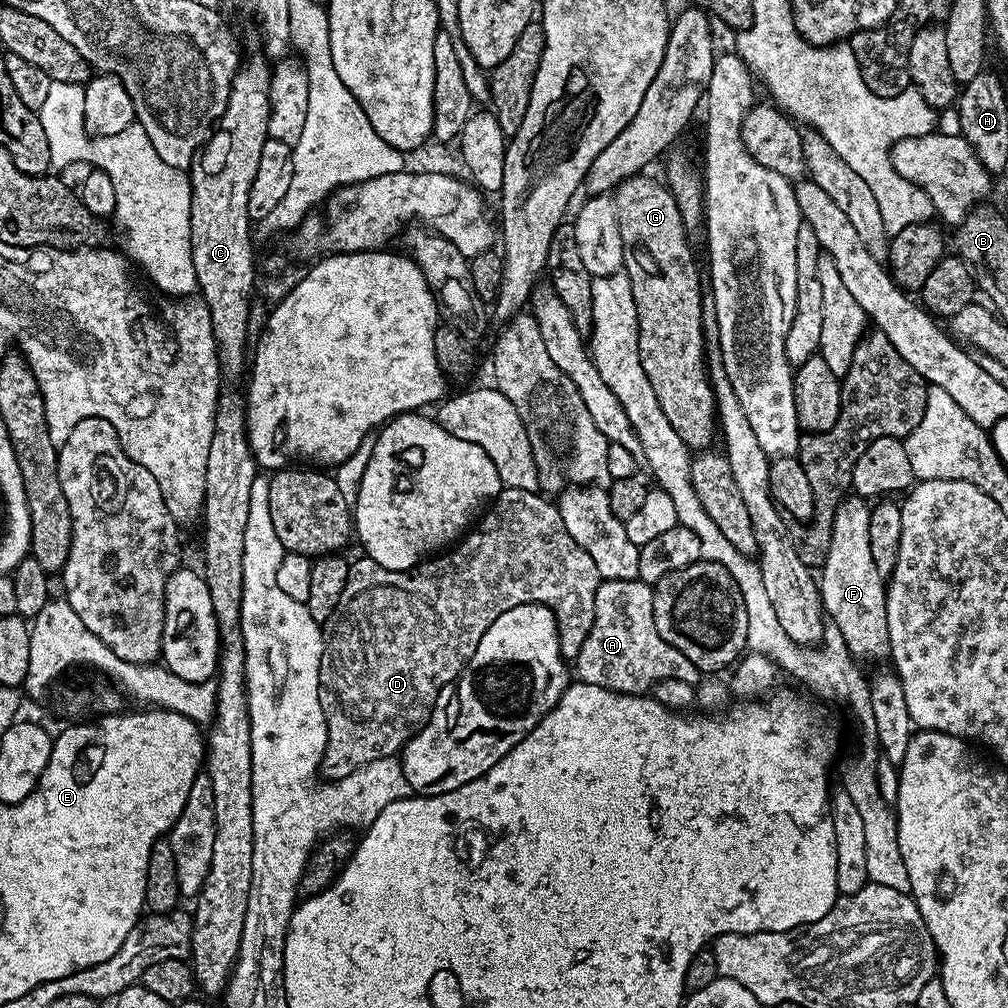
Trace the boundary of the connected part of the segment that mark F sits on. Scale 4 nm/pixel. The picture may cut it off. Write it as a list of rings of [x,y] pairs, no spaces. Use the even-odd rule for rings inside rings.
[[[846,498],[841,502],[832,523],[830,554],[826,554],[826,562],[818,576],[825,613],[830,623],[838,626],[850,655],[860,662],[867,656],[889,655],[886,626],[888,594],[885,577],[878,574],[878,566],[874,566],[874,558],[870,554],[871,513],[867,499]]]

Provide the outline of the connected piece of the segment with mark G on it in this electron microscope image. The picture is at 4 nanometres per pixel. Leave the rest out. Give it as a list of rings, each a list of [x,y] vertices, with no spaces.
[[[641,174],[638,176],[631,176],[629,180],[624,180],[614,189],[614,203],[616,205],[616,217],[620,223],[620,233],[622,234],[622,246],[624,247],[624,267],[623,271],[627,272],[630,278],[630,286],[632,287],[632,293],[634,294],[634,306],[638,310],[638,358],[642,362],[642,370],[646,370],[646,378],[650,378],[650,386],[654,386],[654,398],[658,398],[658,406],[662,406],[662,414],[666,414],[666,422],[670,422],[670,426],[674,426],[674,431],[678,434],[678,438],[682,438],[682,442],[690,450],[708,450],[713,447],[712,439],[717,439],[718,436],[718,415],[716,412],[716,400],[714,393],[712,391],[712,385],[708,379],[708,374],[706,371],[706,357],[704,355],[704,327],[700,319],[702,318],[702,302],[700,297],[702,295],[702,289],[700,289],[700,276],[702,280],[702,272],[696,269],[696,260],[692,257],[692,252],[694,252],[693,245],[688,243],[688,232],[684,229],[684,223],[682,222],[682,214],[678,214],[678,202],[674,202],[672,197],[672,191],[668,189],[667,183],[661,182],[660,184],[656,180],[651,180],[648,174]]]

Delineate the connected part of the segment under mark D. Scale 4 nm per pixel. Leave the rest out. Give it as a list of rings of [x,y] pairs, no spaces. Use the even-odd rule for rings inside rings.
[[[504,488],[500,495],[491,501],[490,507],[483,513],[482,519],[475,525],[474,530],[469,531],[455,547],[445,551],[443,554],[433,555],[427,562],[417,564],[415,569],[410,572],[386,570],[382,566],[378,566],[378,562],[367,558],[359,558],[360,560],[356,561],[353,559],[351,561],[348,585],[346,590],[342,590],[341,600],[338,602],[331,619],[326,624],[322,666],[318,674],[318,690],[320,691],[322,710],[326,718],[326,730],[328,731],[326,750],[324,751],[319,770],[319,775],[325,781],[341,780],[354,770],[358,770],[370,762],[381,760],[387,756],[395,757],[403,749],[404,745],[408,743],[408,739],[428,723],[432,716],[432,711],[436,709],[437,698],[470,662],[470,658],[474,654],[482,634],[486,634],[486,630],[490,630],[490,626],[494,626],[494,622],[502,614],[506,614],[506,610],[514,610],[514,606],[544,604],[547,608],[552,609],[552,613],[556,615],[556,625],[560,635],[560,652],[564,656],[565,661],[575,661],[577,654],[582,650],[582,644],[586,642],[586,638],[592,629],[592,623],[594,622],[594,594],[602,581],[598,570],[591,566],[585,566],[585,568],[560,568],[560,563],[564,559],[572,560],[575,556],[578,556],[577,547],[576,543],[570,538],[566,526],[559,520],[559,507],[553,501],[551,504],[550,501],[543,500],[543,498],[548,499],[536,492],[527,492],[517,488]]]

